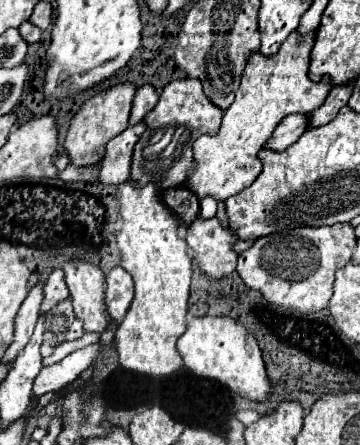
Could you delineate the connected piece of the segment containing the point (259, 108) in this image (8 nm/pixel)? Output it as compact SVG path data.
M294 30L274 56L264 56L262 52L254 52L252 56L248 56L240 88L232 106L224 110L220 130L214 136L200 136L192 144L198 166L190 174L186 186L194 194L198 194L198 198L212 196L216 200L226 200L250 186L262 172L262 160L258 158L258 152L270 140L280 120L296 112L314 112L324 104L334 84L330 78L314 82L308 76L314 36L316 32L300 36L300 32Z

